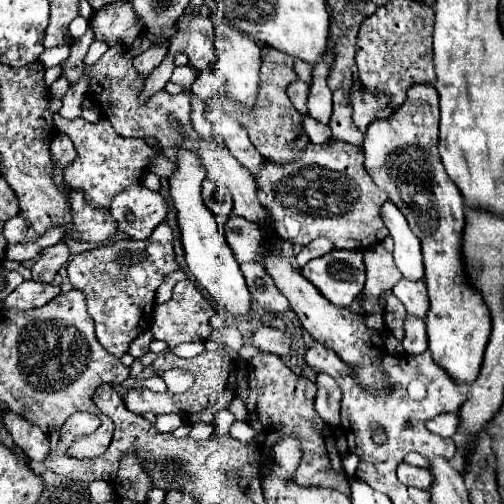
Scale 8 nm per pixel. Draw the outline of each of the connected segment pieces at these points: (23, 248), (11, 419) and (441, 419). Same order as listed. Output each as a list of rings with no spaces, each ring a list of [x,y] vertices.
[[[20,243],[20,245],[8,245],[6,247],[6,259],[10,261],[18,261],[18,263],[24,263],[28,259],[34,259],[36,255],[36,247],[32,247],[32,243]]]
[[[6,411],[2,415],[6,429],[14,435],[14,443],[34,461],[34,463],[44,463],[50,451],[50,441],[48,437],[30,421],[22,421],[20,415],[14,415],[12,411]]]
[[[442,413],[442,415],[436,415],[434,419],[426,421],[428,431],[432,431],[440,437],[452,437],[458,431],[458,425],[460,425],[458,413]]]

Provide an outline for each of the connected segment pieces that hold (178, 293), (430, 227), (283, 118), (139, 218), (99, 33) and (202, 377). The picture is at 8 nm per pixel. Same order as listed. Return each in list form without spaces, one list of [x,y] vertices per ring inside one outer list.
[[[186,279],[174,287],[172,297],[166,303],[156,305],[154,323],[152,323],[150,331],[152,331],[154,339],[168,343],[168,347],[174,347],[174,345],[180,345],[186,341],[206,341],[206,339],[210,339],[210,335],[214,331],[214,327],[210,323],[212,315],[214,315],[214,307],[202,297],[202,293],[196,289],[196,285]]]
[[[412,87],[408,91],[406,103],[390,117],[378,119],[366,131],[366,145],[364,151],[364,167],[372,181],[388,193],[392,203],[402,211],[408,219],[410,229],[422,243],[424,255],[424,269],[426,269],[426,285],[430,295],[430,311],[426,315],[426,329],[430,341],[430,353],[438,367],[442,367],[454,383],[458,385],[472,385],[480,375],[484,349],[492,331],[490,311],[486,305],[466,283],[462,283],[462,267],[458,267],[458,235],[464,227],[464,197],[454,181],[444,171],[444,165],[438,155],[438,123],[440,123],[440,109],[438,109],[438,91],[434,87]]]
[[[262,49],[262,69],[260,69],[260,91],[258,91],[258,107],[248,113],[244,107],[238,107],[238,103],[230,101],[226,97],[226,107],[236,119],[248,129],[250,141],[254,147],[264,155],[266,161],[272,163],[288,163],[290,159],[298,159],[300,151],[310,141],[308,135],[300,127],[300,113],[294,109],[286,95],[286,87],[290,81],[296,79],[294,71],[294,59],[278,49]]]
[[[142,183],[114,195],[110,205],[110,215],[118,229],[132,239],[148,239],[154,227],[164,221],[166,213],[168,205],[162,195],[146,189]]]
[[[114,1],[94,11],[90,15],[90,29],[94,31],[94,39],[104,41],[108,47],[124,49],[128,49],[142,33],[142,25],[138,23],[128,1]]]
[[[204,351],[192,359],[180,359],[176,355],[170,353],[160,353],[158,359],[152,363],[154,375],[162,375],[168,369],[186,369],[194,375],[194,385],[186,391],[186,393],[154,393],[148,391],[146,387],[140,389],[130,389],[124,393],[124,403],[130,411],[142,415],[146,411],[154,413],[154,415],[164,415],[164,413],[176,413],[180,415],[182,423],[212,423],[216,413],[220,409],[226,409],[228,403],[234,399],[234,381],[236,381],[236,363],[234,357],[230,353],[214,353],[214,351]]]

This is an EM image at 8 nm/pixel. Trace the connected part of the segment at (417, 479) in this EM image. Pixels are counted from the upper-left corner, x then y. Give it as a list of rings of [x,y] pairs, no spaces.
[[[400,463],[398,465],[398,479],[406,485],[418,487],[418,489],[426,489],[430,487],[430,471],[422,469],[422,467],[414,467],[408,463]]]

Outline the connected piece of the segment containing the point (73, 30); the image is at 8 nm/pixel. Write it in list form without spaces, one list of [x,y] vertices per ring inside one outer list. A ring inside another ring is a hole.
[[[74,19],[68,26],[68,31],[73,39],[83,36],[88,28],[87,19]]]

